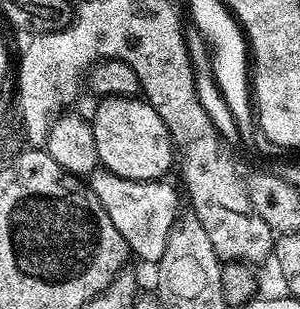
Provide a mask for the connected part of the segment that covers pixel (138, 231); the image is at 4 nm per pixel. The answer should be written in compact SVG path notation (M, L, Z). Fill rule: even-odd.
M99 169L90 176L91 191L101 201L105 213L109 213L109 221L117 228L117 233L125 237L127 250L132 256L151 265L158 264L165 253L166 242L180 218L179 195L167 184L157 179L126 179L117 173Z

